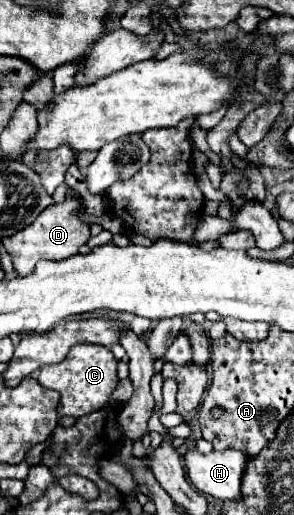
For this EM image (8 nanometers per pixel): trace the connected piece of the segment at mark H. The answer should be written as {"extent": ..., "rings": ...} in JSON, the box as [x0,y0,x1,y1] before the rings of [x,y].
{"extent":[184,449,248,499],"rings":[[[190,449],[184,455],[190,483],[204,495],[214,499],[240,499],[240,481],[248,457],[242,451],[226,449],[208,455]]]}

